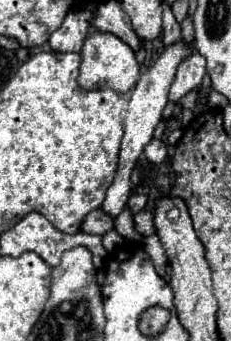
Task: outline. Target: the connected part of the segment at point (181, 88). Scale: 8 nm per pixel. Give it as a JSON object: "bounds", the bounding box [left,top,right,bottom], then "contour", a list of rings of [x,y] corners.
{"bounds":[169,53,207,103],"contour":[[[193,53],[187,59],[183,59],[181,65],[177,67],[177,77],[175,77],[173,85],[171,85],[169,101],[179,103],[179,99],[183,95],[187,95],[195,87],[201,85],[201,79],[203,79],[205,73],[207,73],[205,71],[205,59],[199,53]]]}

